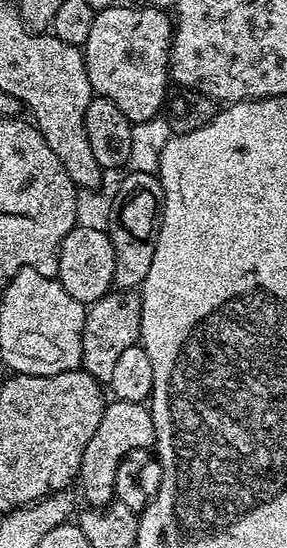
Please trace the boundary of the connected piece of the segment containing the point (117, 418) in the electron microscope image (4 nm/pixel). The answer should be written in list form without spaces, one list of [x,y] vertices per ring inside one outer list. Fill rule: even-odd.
[[[119,399],[107,402],[100,417],[100,426],[92,436],[92,441],[88,441],[88,446],[84,448],[84,457],[78,470],[77,482],[82,483],[82,495],[90,502],[87,504],[91,508],[101,509],[107,503],[115,502],[115,487],[120,465],[135,454],[133,451],[142,451],[145,447],[154,446],[154,422],[146,403]]]

